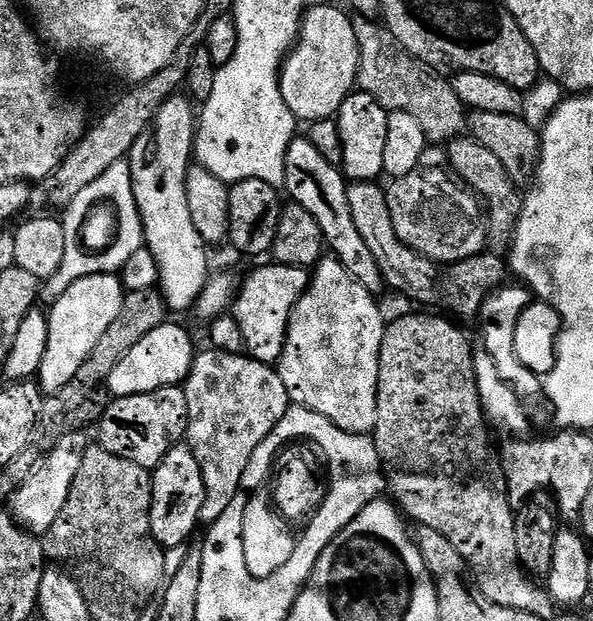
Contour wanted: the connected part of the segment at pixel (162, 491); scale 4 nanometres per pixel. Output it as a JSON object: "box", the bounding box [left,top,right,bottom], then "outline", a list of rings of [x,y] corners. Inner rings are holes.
{"box":[151,444,205,551],"outline":[[[176,444],[151,475],[151,535],[157,544],[168,551],[178,546],[186,547],[191,533],[200,529],[201,504],[205,504],[205,480],[201,480],[201,468],[186,444]]]}

